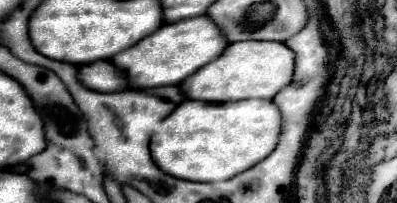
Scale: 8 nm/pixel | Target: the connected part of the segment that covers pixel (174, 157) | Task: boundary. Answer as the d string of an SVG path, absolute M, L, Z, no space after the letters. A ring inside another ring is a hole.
M187 99L187 103L179 103L171 115L167 115L157 131L151 135L151 155L155 145L155 163L171 177L179 177L185 181L225 181L231 179L247 167L259 163L275 151L275 139L279 139L279 109L271 103L271 99L243 99L239 103L195 103Z

